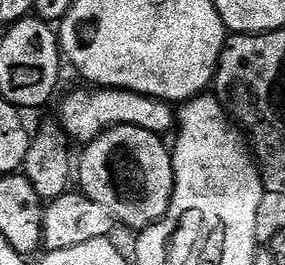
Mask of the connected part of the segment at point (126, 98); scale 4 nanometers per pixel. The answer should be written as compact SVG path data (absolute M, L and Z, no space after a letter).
M95 86L87 91L91 92L69 93L64 98L63 105L59 108L59 117L57 117L62 131L72 141L80 140L80 145L90 144L112 124L141 126L143 130L167 134L170 128L172 131L173 125L176 123L176 113L168 101L155 100L152 96L142 96L136 92L127 92L123 88L100 88Z

